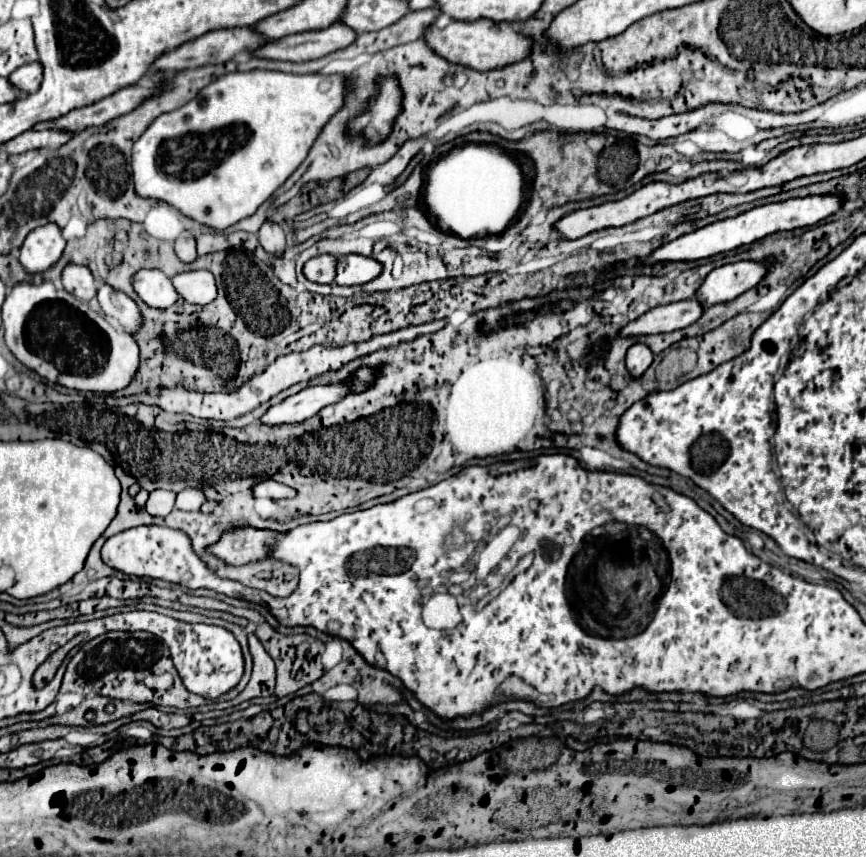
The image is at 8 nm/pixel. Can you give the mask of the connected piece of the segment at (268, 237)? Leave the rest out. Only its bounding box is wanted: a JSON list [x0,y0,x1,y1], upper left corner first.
[258,221,286,257]

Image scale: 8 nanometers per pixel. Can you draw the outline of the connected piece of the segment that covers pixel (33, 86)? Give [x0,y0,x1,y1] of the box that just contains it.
[8,61,42,95]

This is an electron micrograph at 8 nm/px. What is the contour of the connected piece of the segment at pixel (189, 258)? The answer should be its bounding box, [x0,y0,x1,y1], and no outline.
[176,231,198,263]

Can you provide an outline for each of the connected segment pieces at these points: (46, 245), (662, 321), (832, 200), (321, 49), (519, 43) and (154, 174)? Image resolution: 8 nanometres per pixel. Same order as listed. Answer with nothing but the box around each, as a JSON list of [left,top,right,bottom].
[[20,223,66,275],[620,299,704,337],[634,195,840,265],[252,23,356,61],[422,19,530,71],[132,71,344,229]]

